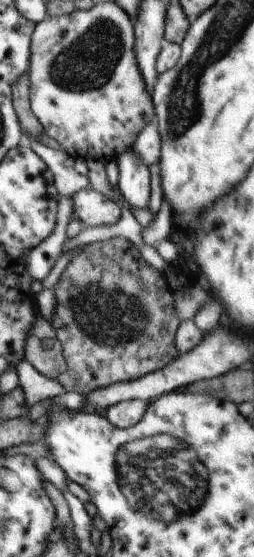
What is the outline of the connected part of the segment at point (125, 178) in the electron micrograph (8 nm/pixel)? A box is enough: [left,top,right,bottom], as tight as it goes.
[116,150,150,209]

